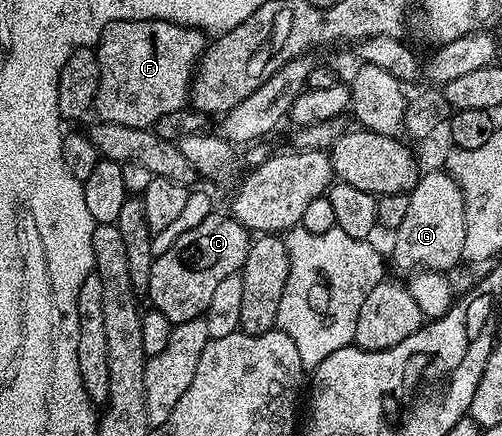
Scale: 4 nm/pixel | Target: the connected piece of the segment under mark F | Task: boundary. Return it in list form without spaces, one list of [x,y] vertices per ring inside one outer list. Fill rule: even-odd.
[[[116,20],[111,22],[96,42],[99,58],[99,90],[93,103],[96,115],[119,126],[152,128],[165,114],[186,107],[195,69],[207,47],[206,33],[198,28],[185,28],[169,20]]]

